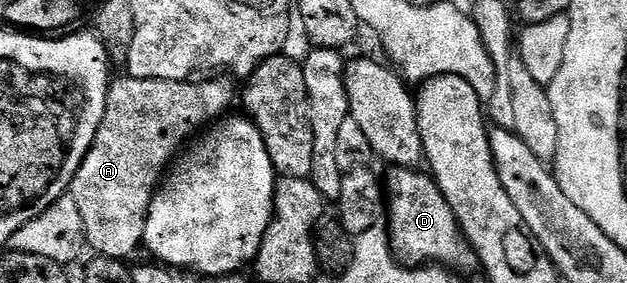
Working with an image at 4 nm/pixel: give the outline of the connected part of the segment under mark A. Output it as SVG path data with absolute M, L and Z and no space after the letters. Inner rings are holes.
M121 76L117 82L115 79L109 85L106 112L102 116L98 136L94 136L94 144L90 152L86 152L70 187L70 197L74 204L78 204L78 212L82 216L87 245L93 246L97 255L128 260L136 249L141 249L148 209L166 171L185 149L184 141L187 138L195 139L201 131L211 127L231 111L228 110L232 106L231 84L233 85L224 76L208 76L203 80L187 82L138 80Z

